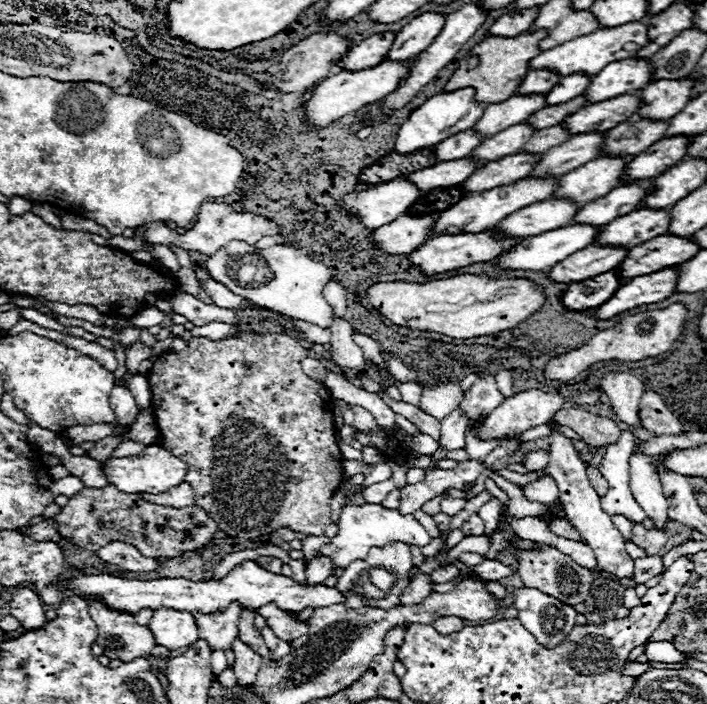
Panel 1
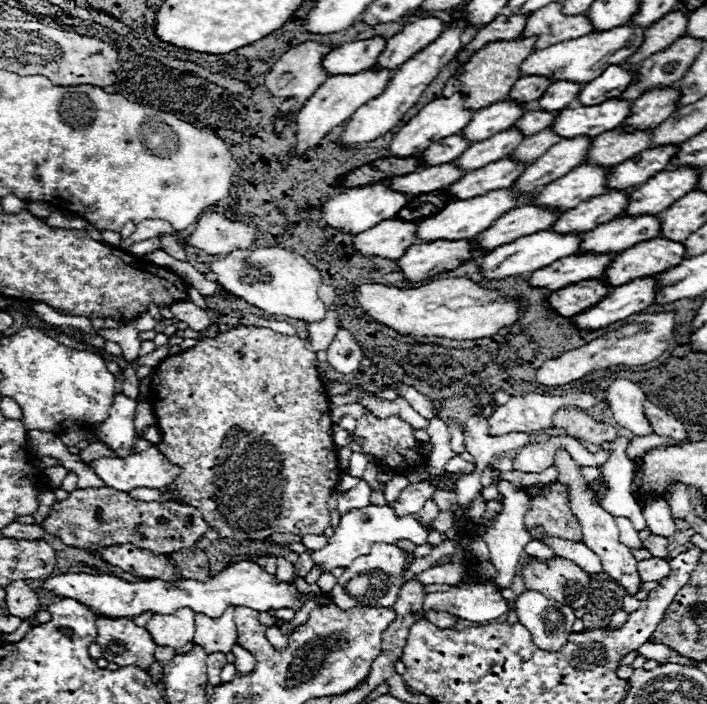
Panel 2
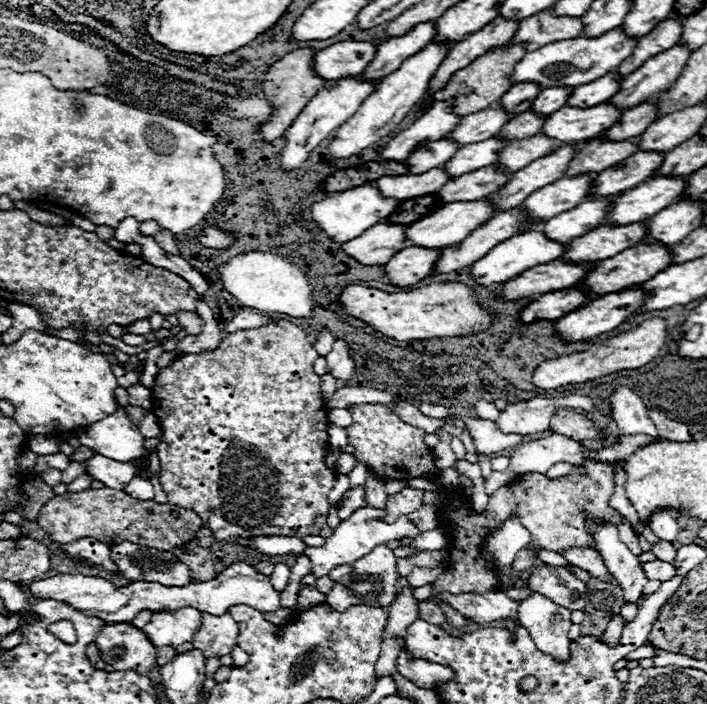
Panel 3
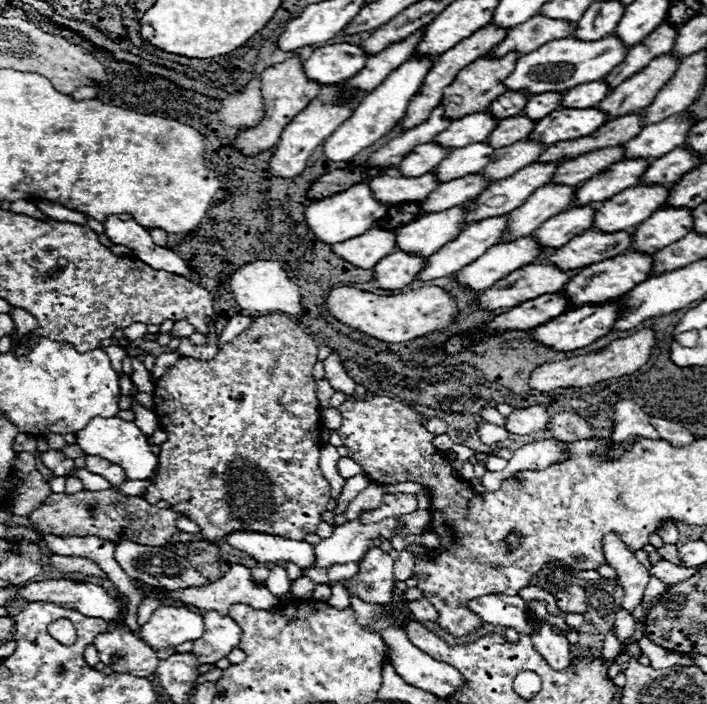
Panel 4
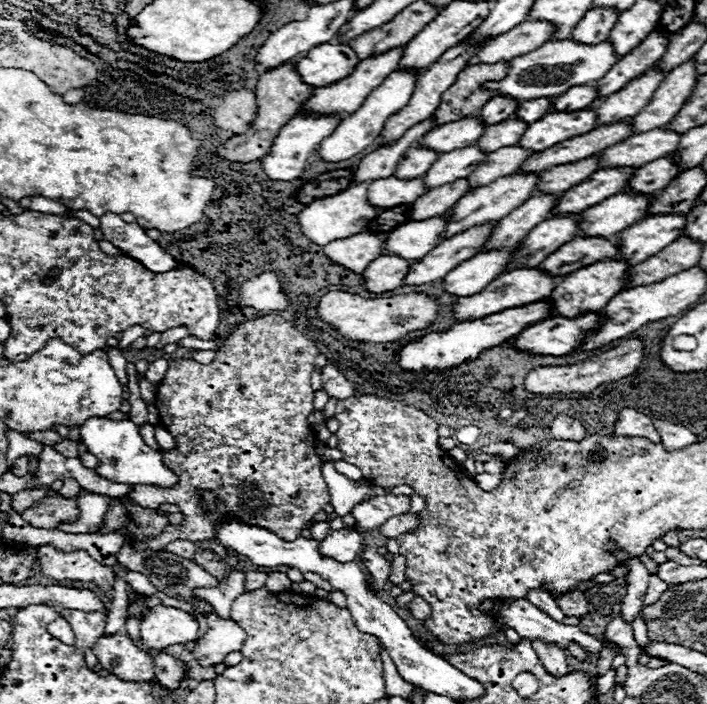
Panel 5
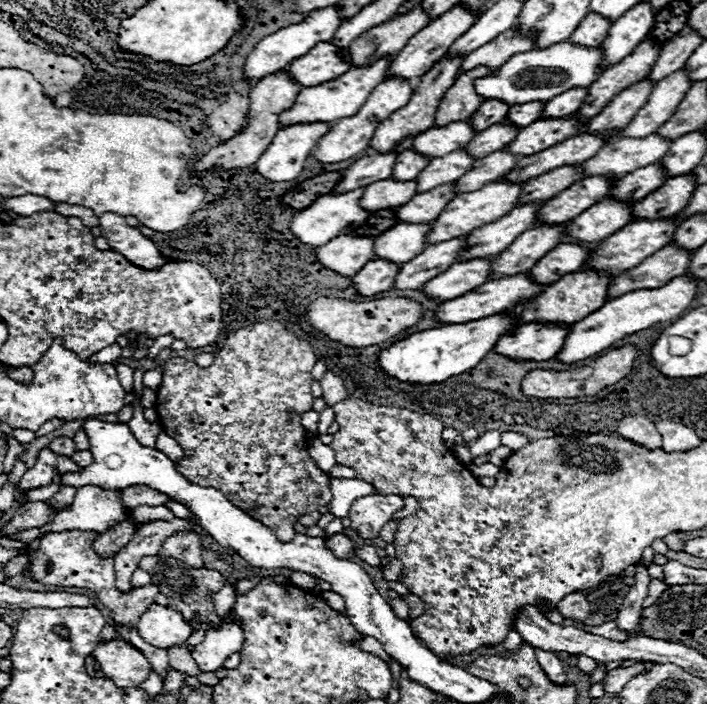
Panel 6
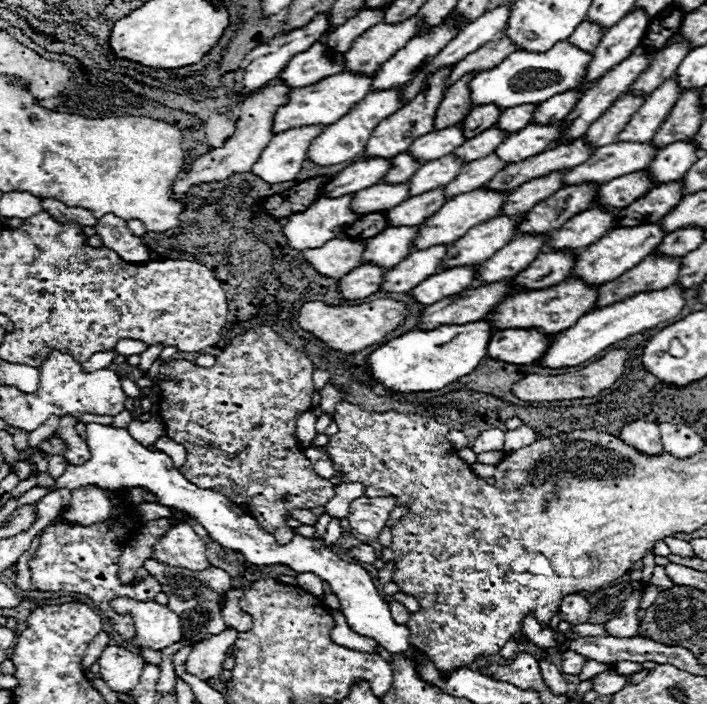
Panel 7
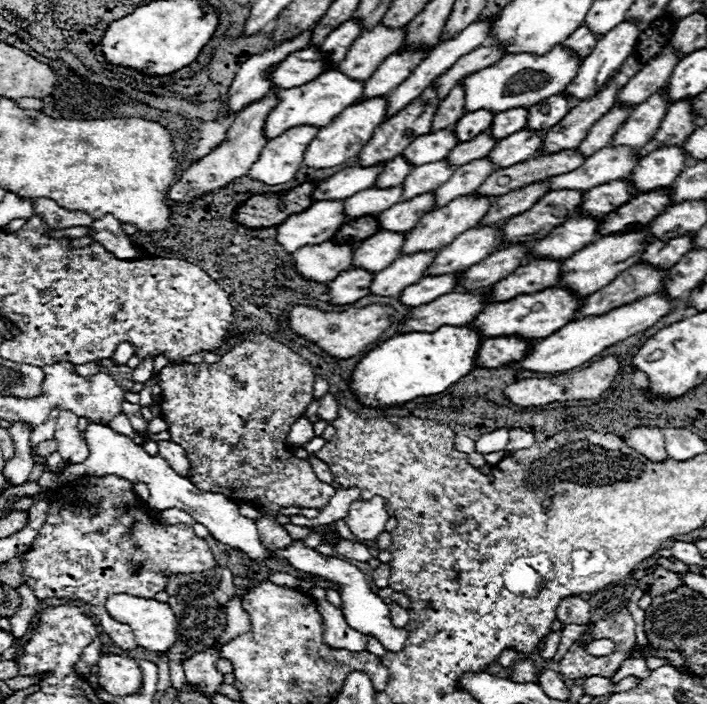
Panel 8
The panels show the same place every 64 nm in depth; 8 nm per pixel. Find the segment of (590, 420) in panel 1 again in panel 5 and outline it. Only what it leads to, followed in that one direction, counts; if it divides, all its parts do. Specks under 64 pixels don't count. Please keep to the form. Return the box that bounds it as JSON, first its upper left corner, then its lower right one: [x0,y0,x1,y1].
[552,416,586,440]

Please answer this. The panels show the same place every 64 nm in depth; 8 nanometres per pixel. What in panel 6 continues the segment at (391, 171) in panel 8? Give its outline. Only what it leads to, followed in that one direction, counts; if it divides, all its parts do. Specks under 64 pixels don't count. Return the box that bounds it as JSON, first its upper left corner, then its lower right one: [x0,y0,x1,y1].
[390,150,428,182]

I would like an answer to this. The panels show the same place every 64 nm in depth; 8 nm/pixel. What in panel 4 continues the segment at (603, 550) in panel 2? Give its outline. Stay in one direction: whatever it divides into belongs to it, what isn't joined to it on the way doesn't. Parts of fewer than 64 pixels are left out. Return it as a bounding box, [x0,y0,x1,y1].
[602,532,648,612]

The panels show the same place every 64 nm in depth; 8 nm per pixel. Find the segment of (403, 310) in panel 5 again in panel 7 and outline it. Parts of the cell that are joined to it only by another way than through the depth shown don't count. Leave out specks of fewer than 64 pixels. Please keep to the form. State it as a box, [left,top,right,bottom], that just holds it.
[296,298,406,354]

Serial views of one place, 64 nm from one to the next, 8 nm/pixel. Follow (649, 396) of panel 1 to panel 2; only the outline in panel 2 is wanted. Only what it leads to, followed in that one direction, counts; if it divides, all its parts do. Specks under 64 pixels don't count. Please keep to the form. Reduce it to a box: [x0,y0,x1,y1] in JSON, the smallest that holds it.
[644,398,688,440]

